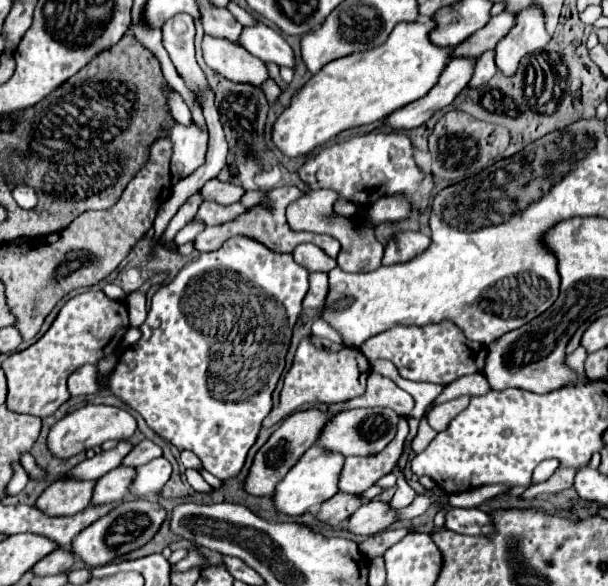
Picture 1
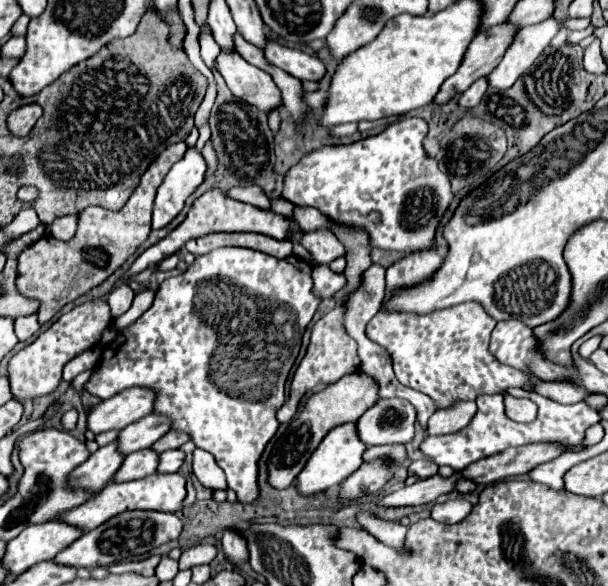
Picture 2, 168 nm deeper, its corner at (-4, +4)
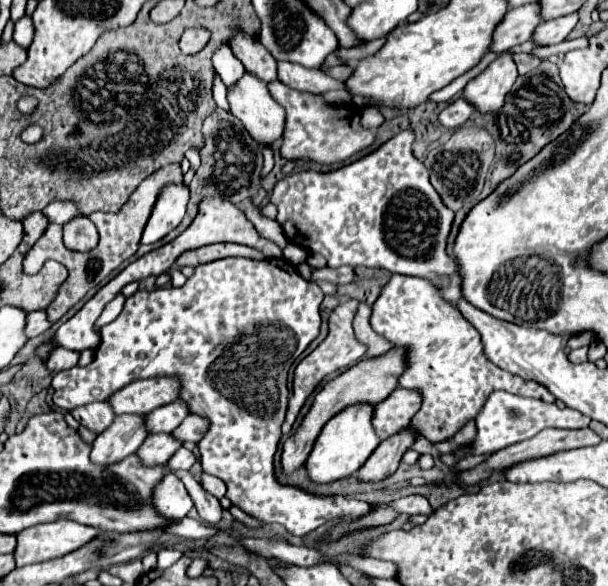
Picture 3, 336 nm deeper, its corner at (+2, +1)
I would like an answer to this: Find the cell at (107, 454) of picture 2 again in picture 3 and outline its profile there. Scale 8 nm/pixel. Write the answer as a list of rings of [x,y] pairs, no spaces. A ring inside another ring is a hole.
[[[118,415],[110,429],[96,437],[90,453],[94,465],[108,465],[126,459],[146,439],[146,427],[138,415]]]

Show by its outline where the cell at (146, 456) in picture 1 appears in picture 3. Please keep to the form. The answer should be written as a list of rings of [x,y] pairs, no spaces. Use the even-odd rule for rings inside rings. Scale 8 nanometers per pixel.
[[[188,415],[174,431],[172,431],[172,437],[178,439],[180,443],[186,443],[186,441],[198,441],[204,431],[206,431],[206,419],[198,417],[198,415]]]

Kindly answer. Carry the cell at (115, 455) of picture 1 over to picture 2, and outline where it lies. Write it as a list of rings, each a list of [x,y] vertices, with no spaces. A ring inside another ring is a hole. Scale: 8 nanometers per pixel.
[[[148,414],[136,424],[130,424],[128,428],[120,430],[118,436],[118,450],[124,454],[150,448],[156,440],[160,440],[168,430],[172,428],[172,420],[160,414]]]

